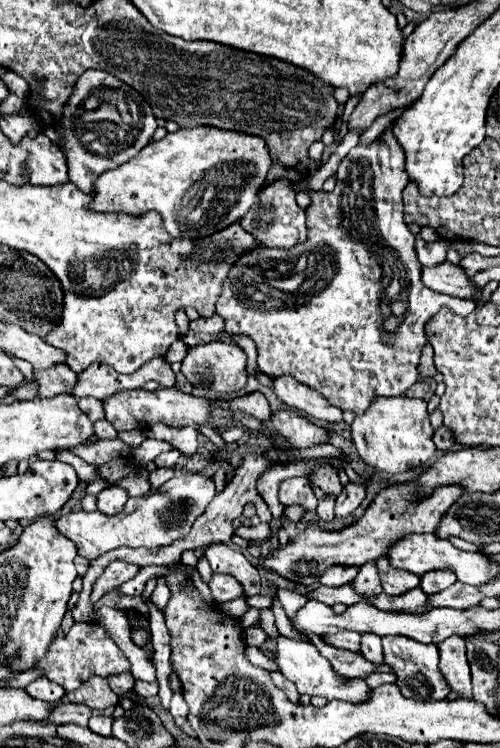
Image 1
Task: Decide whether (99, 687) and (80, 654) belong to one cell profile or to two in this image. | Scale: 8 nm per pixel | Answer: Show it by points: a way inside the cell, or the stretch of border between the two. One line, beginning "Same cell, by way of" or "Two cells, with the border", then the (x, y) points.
Two cells, with the border (66, 692), (77, 690), (77, 688), (80, 688), (84, 683), (88, 683), (88, 681), (92, 679), (93, 676), (100, 676), (101, 678), (108, 679)

